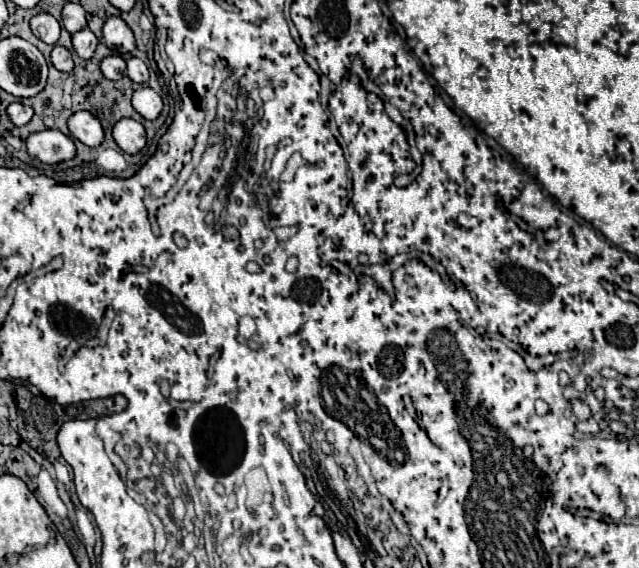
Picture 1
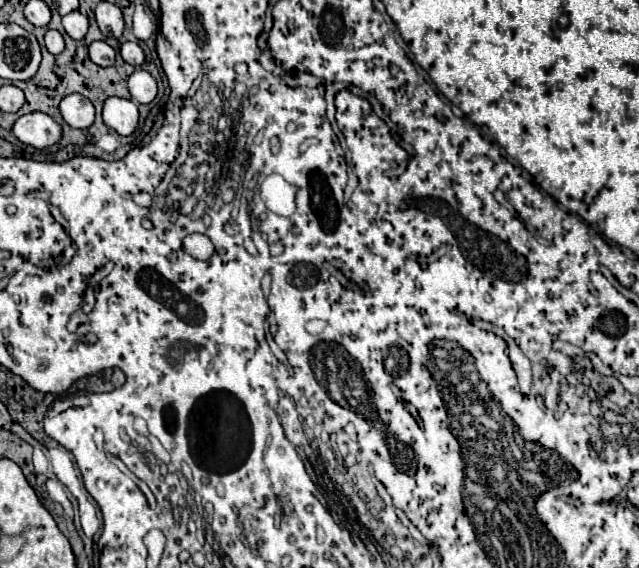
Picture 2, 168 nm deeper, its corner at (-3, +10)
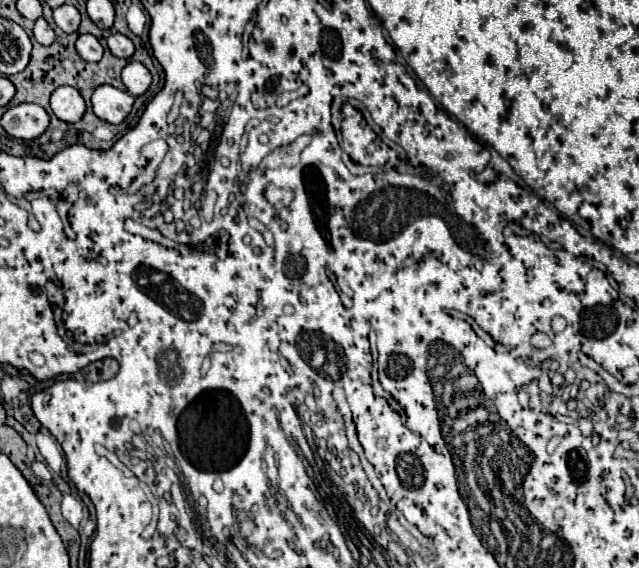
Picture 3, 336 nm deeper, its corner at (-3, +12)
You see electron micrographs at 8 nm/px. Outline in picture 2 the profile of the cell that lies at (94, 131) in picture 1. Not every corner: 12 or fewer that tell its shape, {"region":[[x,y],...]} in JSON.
{"region":[[68,94],[60,114],[72,128],[94,122],[94,106],[82,94]]}

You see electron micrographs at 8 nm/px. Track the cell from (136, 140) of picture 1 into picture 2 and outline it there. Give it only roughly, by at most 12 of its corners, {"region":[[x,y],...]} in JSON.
{"region":[[110,96],[102,120],[128,136],[138,126],[138,104]]}

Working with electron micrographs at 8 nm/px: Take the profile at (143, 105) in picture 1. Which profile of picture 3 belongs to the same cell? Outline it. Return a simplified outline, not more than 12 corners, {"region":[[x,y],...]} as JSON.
{"region":[[128,62],[122,82],[130,94],[140,96],[152,76],[140,62]]}

